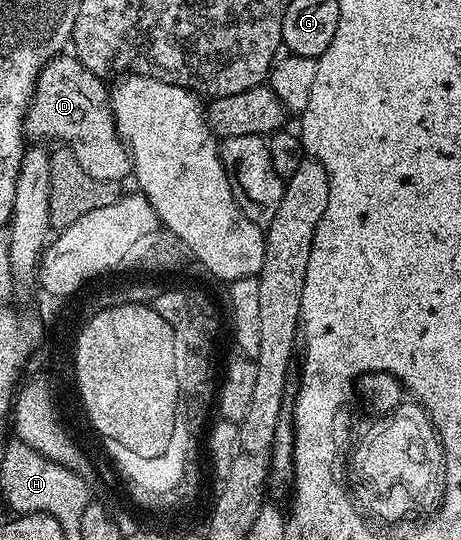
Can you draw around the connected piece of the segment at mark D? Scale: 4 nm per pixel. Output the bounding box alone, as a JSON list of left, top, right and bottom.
[24,54,132,182]

